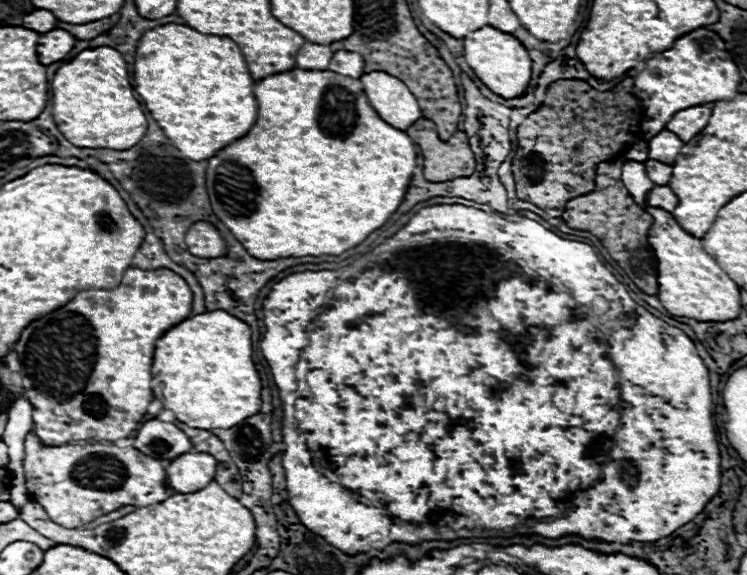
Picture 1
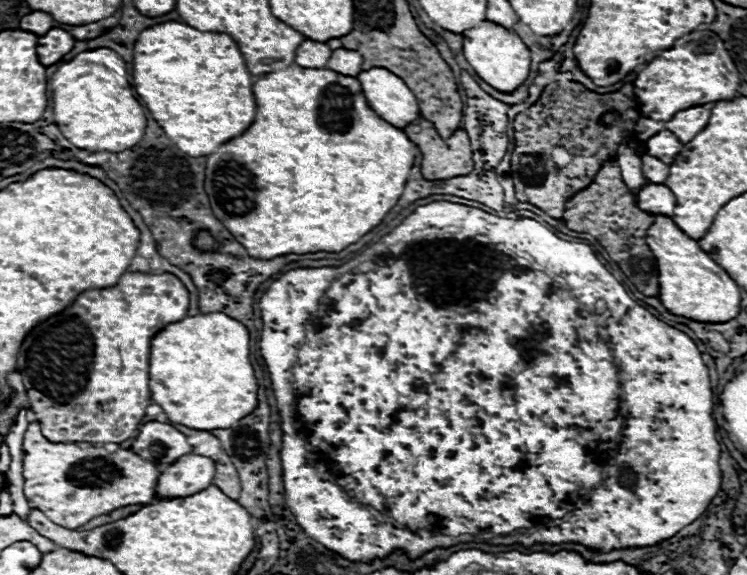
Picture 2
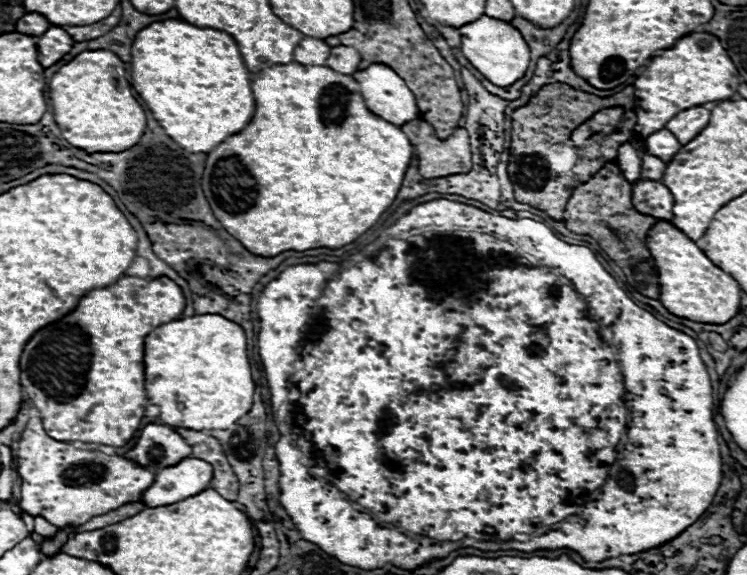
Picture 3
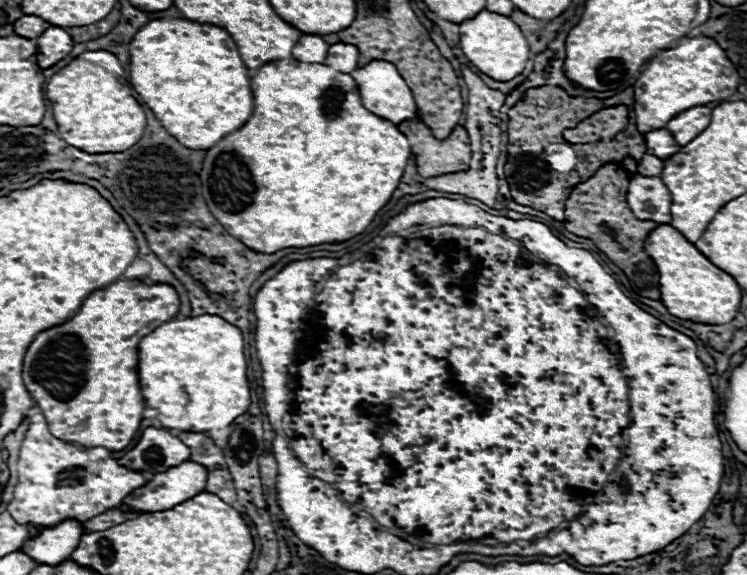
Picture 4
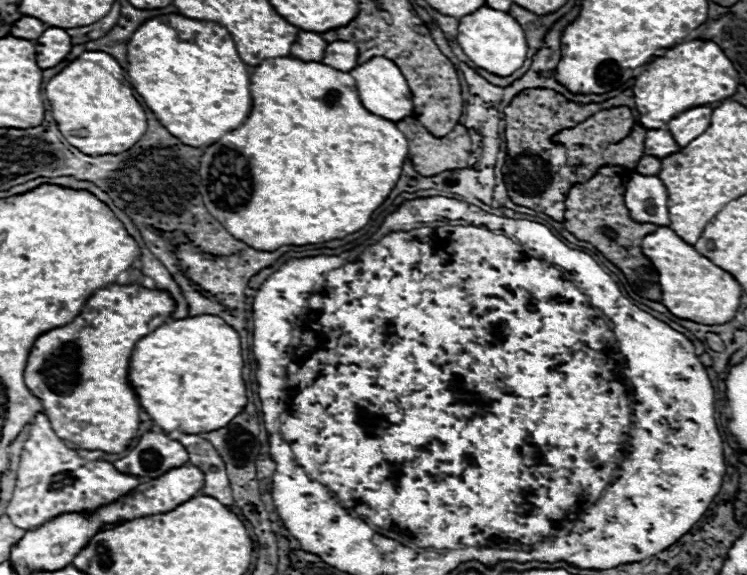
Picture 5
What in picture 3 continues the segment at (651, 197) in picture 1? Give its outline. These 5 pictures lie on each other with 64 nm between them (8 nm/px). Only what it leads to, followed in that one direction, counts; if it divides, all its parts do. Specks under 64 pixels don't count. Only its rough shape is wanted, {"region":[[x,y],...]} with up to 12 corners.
{"region":[[658,180],[632,186],[640,214],[672,220],[672,192]]}

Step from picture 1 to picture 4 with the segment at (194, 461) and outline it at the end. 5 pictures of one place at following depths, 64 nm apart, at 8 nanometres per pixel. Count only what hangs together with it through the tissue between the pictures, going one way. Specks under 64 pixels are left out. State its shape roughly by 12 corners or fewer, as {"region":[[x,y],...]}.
{"region":[[198,462],[172,466],[128,496],[124,510],[158,512],[206,490]]}

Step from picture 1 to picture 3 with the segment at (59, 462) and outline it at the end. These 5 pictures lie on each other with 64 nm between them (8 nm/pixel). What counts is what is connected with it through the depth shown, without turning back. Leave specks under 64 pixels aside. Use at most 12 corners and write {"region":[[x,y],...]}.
{"region":[[30,418],[20,506],[60,528],[140,502],[154,474]]}

